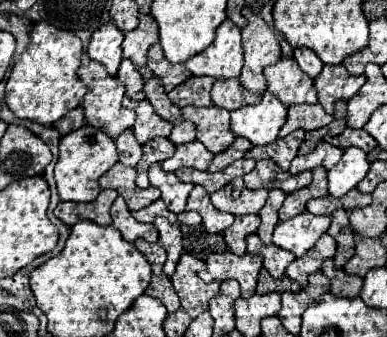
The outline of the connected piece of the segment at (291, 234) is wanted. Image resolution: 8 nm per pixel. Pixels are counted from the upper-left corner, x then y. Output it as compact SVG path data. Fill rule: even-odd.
M302 212L286 222L276 224L274 244L294 252L296 256L304 256L328 230L328 226L330 216L314 216L310 212Z

